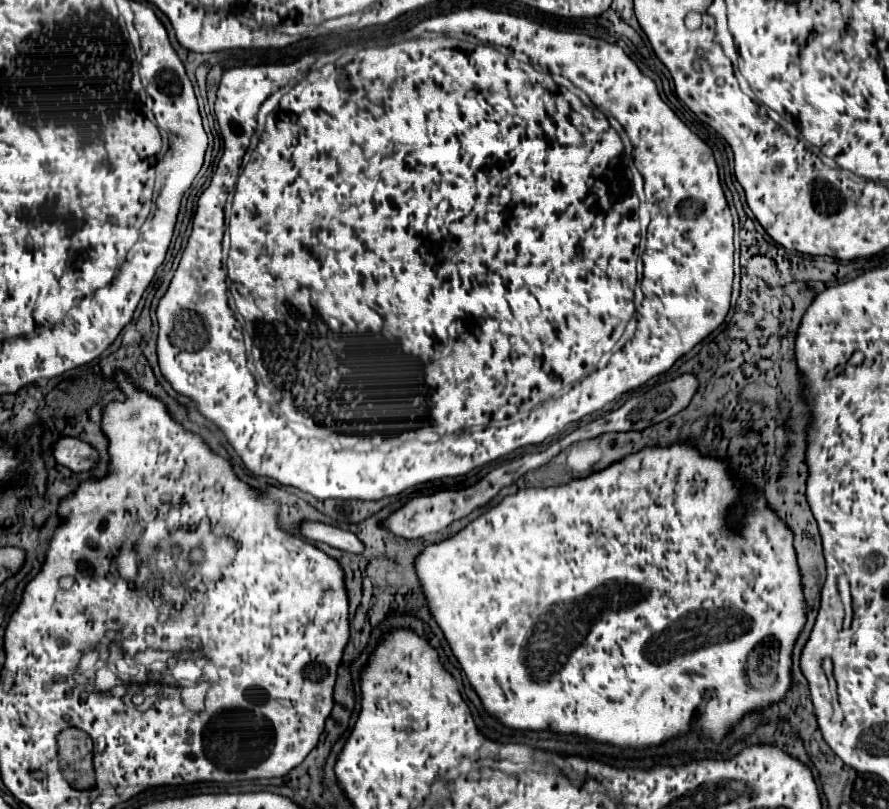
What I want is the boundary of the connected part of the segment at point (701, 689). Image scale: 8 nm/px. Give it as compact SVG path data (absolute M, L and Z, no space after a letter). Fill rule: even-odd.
M689 444L643 448L637 454L631 454L621 462L605 468L603 472L595 472L587 478L571 480L569 484L553 488L519 490L517 494L503 498L501 504L493 506L487 514L473 520L453 538L427 546L425 552L415 562L423 594L427 596L431 614L441 626L455 658L459 660L471 686L479 694L485 710L509 728L521 728L521 730L551 728L561 734L577 734L597 742L611 742L615 746L639 748L639 746L657 746L669 740L671 736L687 732L689 728L693 728L693 714L699 714L697 718L699 736L711 738L715 744L719 744L721 738L731 730L731 726L737 724L741 716L745 716L749 710L757 710L771 702L783 700L791 686L791 674L789 674L791 650L797 640L797 634L805 626L805 598L801 590L801 574L793 548L793 534L787 528L787 524L777 520L775 512L767 508L765 498L761 494L749 498L749 512L745 516L745 526L741 528L741 532L739 534L731 532L725 526L725 514L727 508L739 500L737 488L739 484L729 474L727 462L719 462L715 458L703 458ZM575 584L589 584L589 596L577 600ZM589 598L591 600L607 598L607 604L603 606L603 610L593 614L589 610ZM763 640L777 642L779 658L775 668L763 670L763 678L775 678L773 684L769 688L755 688L749 682L747 660Z

